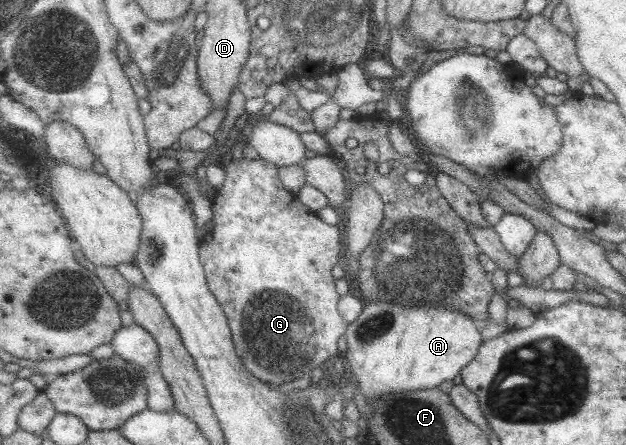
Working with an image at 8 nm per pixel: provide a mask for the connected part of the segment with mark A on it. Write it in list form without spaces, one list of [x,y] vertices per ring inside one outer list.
[[[384,300],[370,302],[364,308],[362,315],[354,323],[349,324],[345,335],[348,340],[346,365],[344,370],[339,372],[339,377],[348,384],[356,384],[371,409],[374,409],[374,402],[378,396],[390,395],[392,392],[436,388],[442,381],[450,381],[469,361],[472,361],[479,345],[483,342],[474,320],[457,309],[426,304],[403,306]]]

